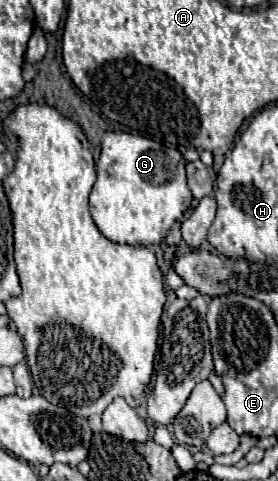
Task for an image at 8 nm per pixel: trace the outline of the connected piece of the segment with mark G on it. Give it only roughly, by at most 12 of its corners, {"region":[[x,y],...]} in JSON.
{"region":[[106,132],[90,212],[108,240],[162,244],[194,200],[186,160]]}

